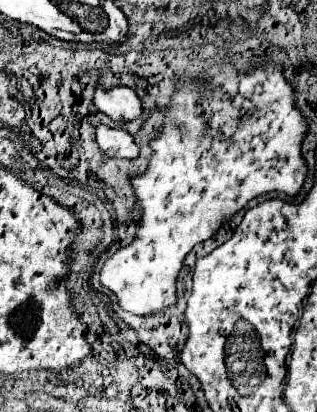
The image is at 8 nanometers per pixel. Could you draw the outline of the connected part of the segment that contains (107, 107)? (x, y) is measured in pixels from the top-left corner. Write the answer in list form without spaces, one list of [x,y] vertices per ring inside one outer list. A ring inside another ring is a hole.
[[[97,87],[95,107],[117,123],[135,121],[143,115],[143,103],[139,95],[129,87],[113,87],[109,91]]]

